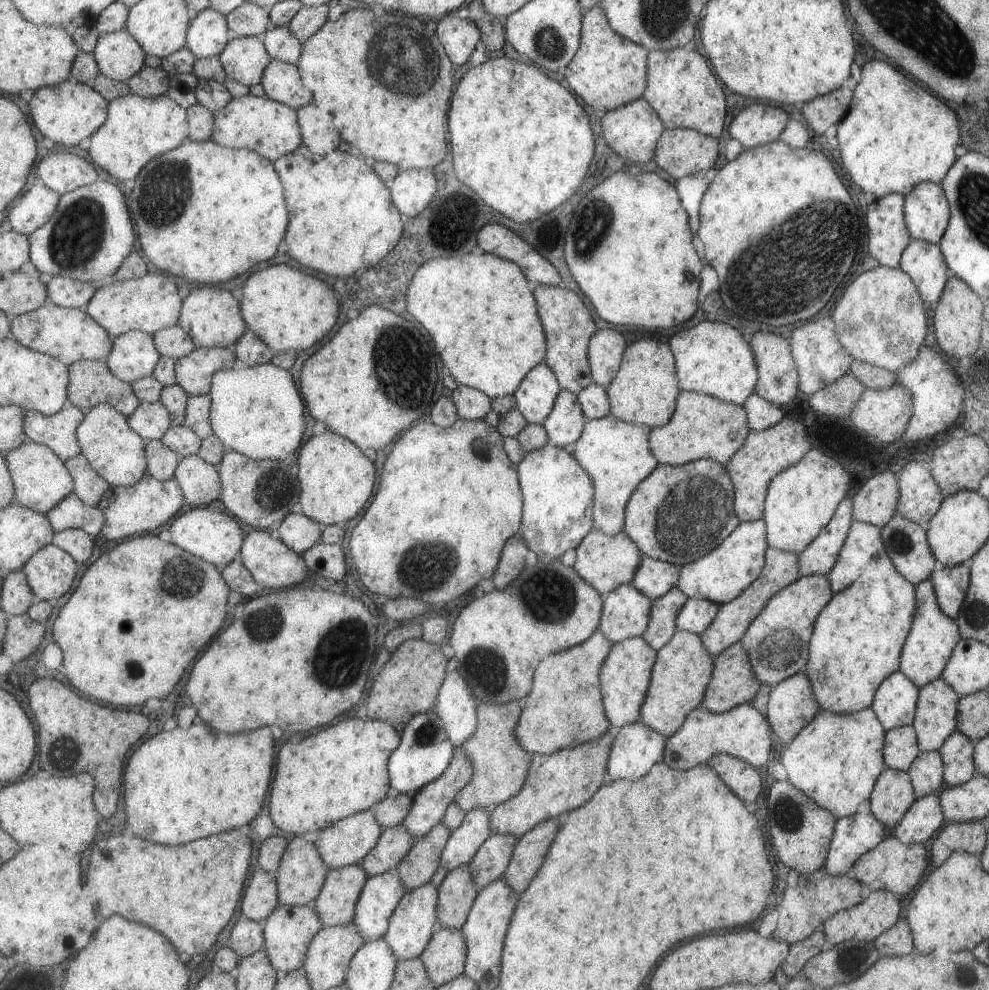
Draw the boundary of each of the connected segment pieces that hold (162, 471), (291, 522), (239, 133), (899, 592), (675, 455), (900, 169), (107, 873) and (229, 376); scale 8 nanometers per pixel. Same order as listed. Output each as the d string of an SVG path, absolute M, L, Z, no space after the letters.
M148 441L146 446L148 472L160 481L176 478L176 470L183 457L161 441Z
M289 513L279 528L279 536L288 547L303 555L322 540L324 526L305 513Z
M245 95L234 98L225 109L215 113L216 121L212 140L232 149L249 149L273 162L294 153L303 145L298 110L268 96Z
M851 521L837 560L826 577L830 580L832 597L815 619L803 672L811 683L815 700L821 709L849 714L870 707L879 684L898 670L900 652L915 614L914 586L887 556L880 529L861 521Z
M680 390L669 422L650 430L648 445L658 464L679 466L697 459L711 459L726 465L735 451L743 446L749 430L743 406Z
M871 60L860 69L860 80L852 91L847 114L836 124L841 164L849 172L857 190L871 192L878 199L889 193L905 196L921 181L939 184L956 159L953 148L959 144L959 130L955 114L939 98L905 78L901 70L895 70L887 62Z
M231 829L226 833L213 835L197 840L197 842L191 842L191 844L185 844L185 846L163 846L163 844L155 844L155 842L147 842L143 838L127 838L119 834L115 838L105 838L101 842L94 844L93 854L91 854L91 864L89 864L88 877L89 891L96 898L96 902L99 907L108 908L113 914L121 915L127 918L127 920L135 921L149 928L159 930L161 934L164 934L167 938L171 938L171 942L174 943L175 948L181 954L188 954L190 957L199 958L204 954L207 954L210 950L215 948L218 944L219 935L225 930L225 926L231 922L239 902L242 902L247 887L247 878L249 878L249 870L251 870L251 860L253 860L253 844L251 844L251 838L249 835L241 834L238 829Z
M272 362L238 370L220 370L212 378L210 395L214 434L221 438L228 450L239 451L258 461L282 461L287 456L300 452L305 438L305 400L289 370L276 367Z

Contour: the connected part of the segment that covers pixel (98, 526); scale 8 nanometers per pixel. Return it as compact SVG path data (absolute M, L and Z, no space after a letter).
M75 492L46 515L57 533L67 529L83 529L94 537L102 532L106 525L106 514L103 509L100 506L89 506Z

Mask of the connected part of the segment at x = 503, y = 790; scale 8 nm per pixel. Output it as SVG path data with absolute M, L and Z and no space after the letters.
M517 700L505 704L481 702L478 706L477 732L462 744L474 764L472 781L456 798L463 810L469 812L481 807L493 809L523 790L534 762L534 754L519 744L517 726L521 712L517 708L521 708Z

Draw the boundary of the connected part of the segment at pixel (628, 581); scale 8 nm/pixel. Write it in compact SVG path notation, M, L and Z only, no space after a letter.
M599 529L590 530L575 550L577 552L575 570L579 571L585 582L590 583L596 591L604 595L618 586L631 585L642 560L642 551L623 530L614 535L603 534Z

